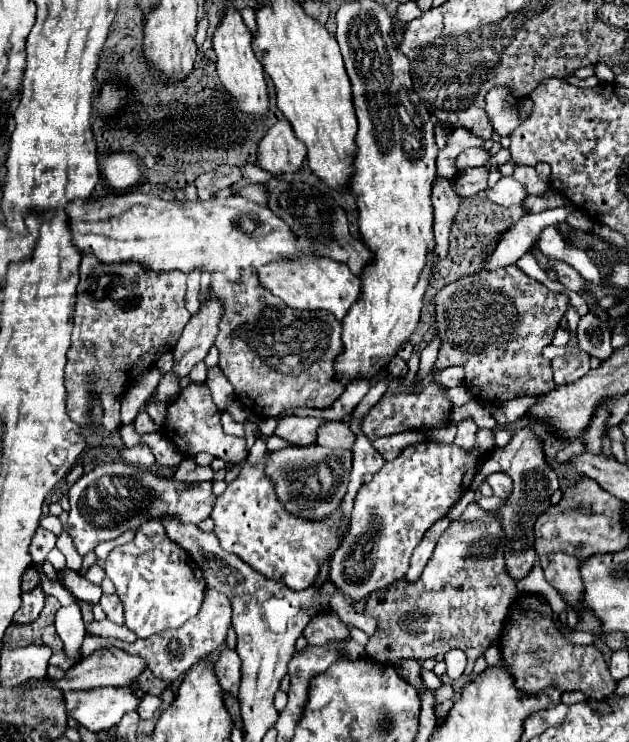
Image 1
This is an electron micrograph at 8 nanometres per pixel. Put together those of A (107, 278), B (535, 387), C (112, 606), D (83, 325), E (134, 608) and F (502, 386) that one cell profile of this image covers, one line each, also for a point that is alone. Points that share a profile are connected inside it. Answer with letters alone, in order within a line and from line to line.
A D
B F
C
E

